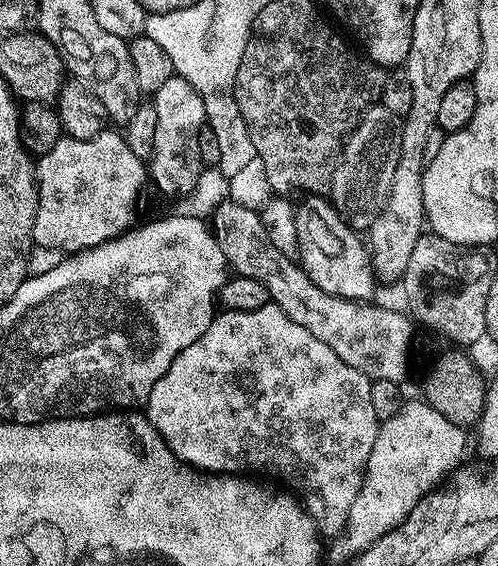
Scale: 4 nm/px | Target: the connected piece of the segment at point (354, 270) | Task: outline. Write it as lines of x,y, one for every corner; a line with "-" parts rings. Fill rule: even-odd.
307,195
302,200
303,202
298,202
295,210
297,243
299,245
298,264
303,266
303,269
309,275
309,279
313,279
313,283
317,283
317,287
321,287
321,291
329,291
329,295
337,295
350,301
370,302
374,298
371,296
375,293
377,278
374,269
369,264
369,249
364,238
343,221
341,214
326,196

